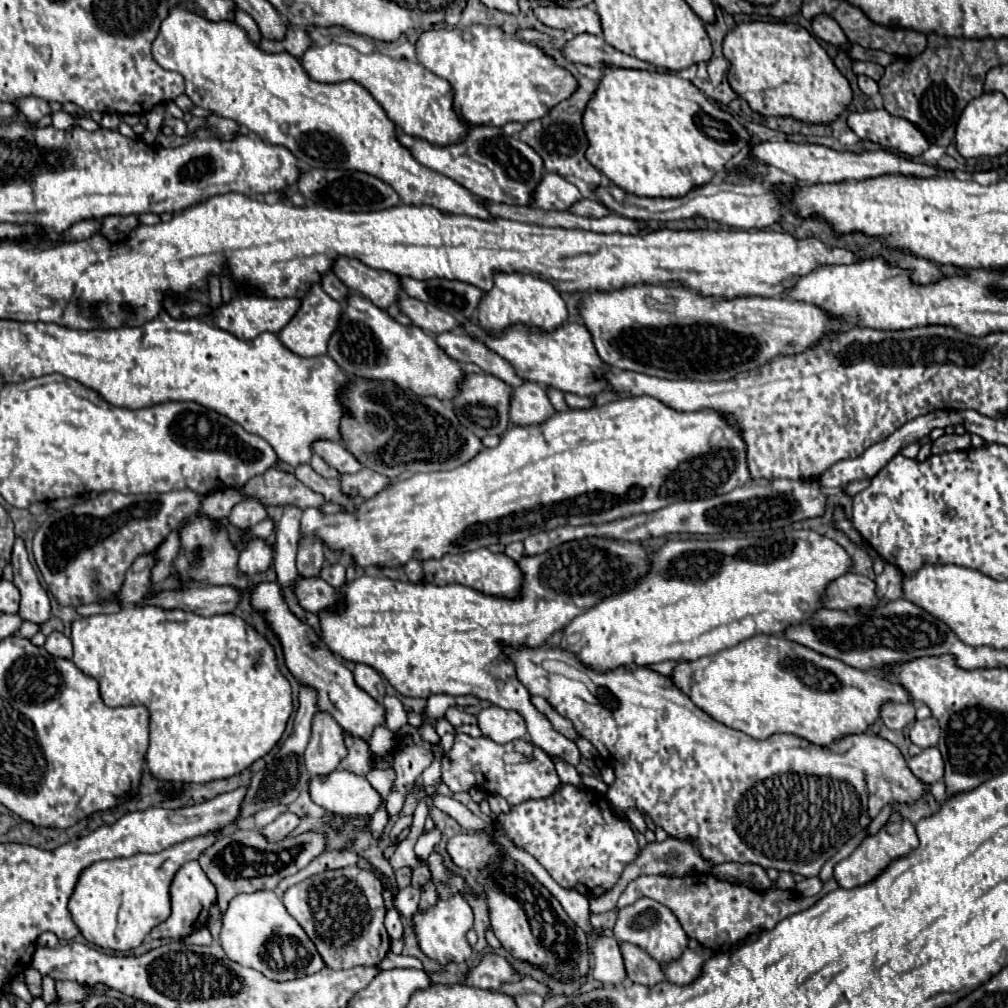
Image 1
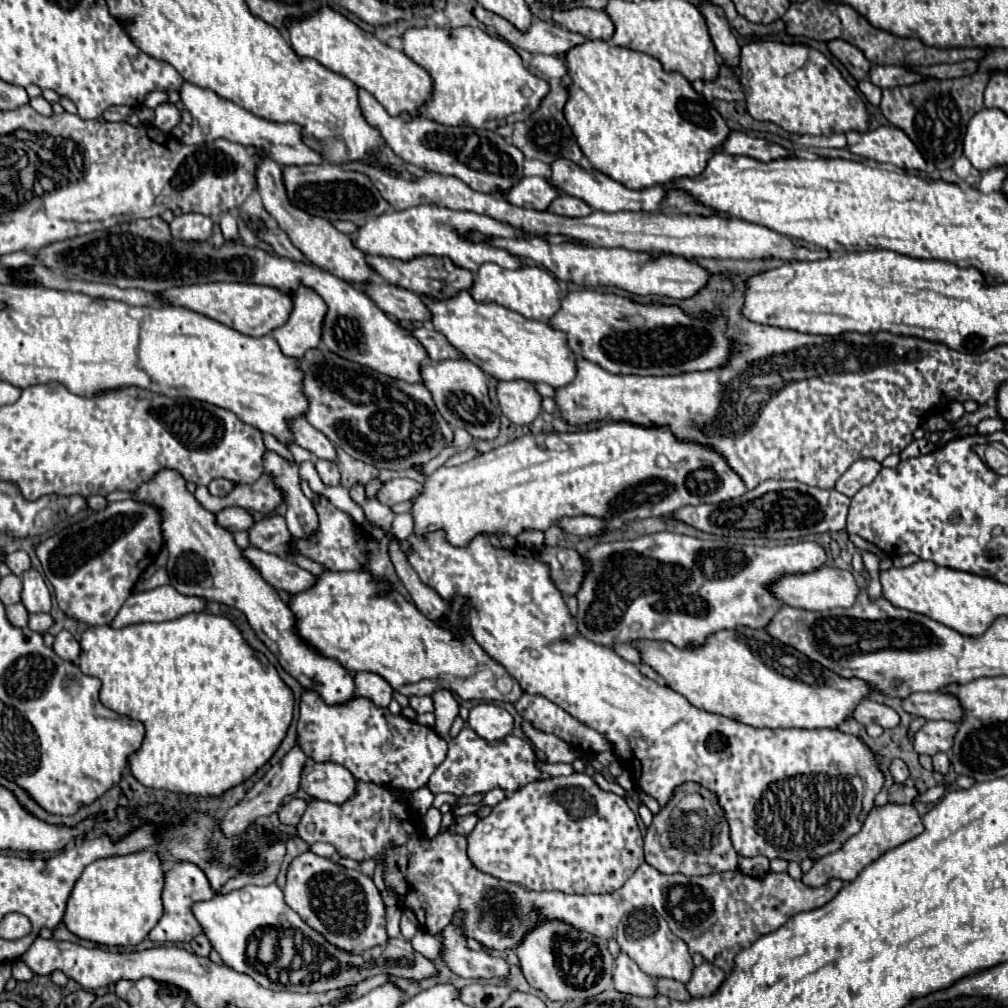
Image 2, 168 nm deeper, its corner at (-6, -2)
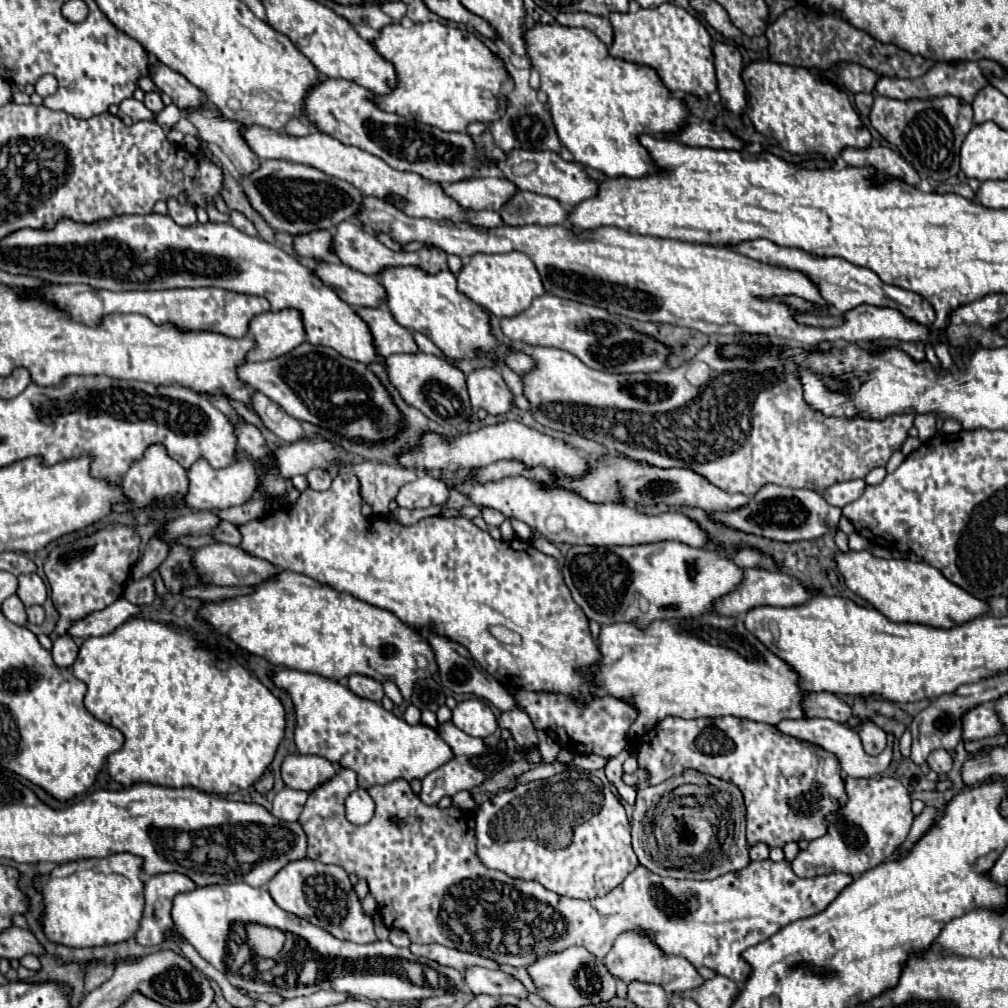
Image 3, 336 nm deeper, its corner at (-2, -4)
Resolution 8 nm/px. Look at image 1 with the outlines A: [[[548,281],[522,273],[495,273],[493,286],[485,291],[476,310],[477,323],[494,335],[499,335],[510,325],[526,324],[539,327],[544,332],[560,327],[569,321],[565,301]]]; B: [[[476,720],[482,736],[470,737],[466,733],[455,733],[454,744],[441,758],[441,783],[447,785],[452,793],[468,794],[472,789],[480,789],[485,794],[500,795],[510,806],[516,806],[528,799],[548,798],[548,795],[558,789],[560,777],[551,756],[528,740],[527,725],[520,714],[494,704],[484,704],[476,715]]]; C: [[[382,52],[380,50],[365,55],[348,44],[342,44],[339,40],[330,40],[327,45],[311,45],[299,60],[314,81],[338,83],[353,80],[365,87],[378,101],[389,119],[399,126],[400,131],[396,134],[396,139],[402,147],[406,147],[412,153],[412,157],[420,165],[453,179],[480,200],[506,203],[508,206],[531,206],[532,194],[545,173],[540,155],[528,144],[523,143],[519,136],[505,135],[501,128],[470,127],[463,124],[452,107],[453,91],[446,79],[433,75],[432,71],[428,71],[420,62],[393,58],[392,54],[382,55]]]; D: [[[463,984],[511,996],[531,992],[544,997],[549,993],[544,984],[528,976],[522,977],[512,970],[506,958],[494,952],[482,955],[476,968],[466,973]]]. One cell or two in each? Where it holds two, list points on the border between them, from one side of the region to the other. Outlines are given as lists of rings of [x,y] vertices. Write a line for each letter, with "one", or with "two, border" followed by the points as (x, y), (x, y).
A: one
B: two, border (482, 736), (487, 736), (493, 742), (499, 743), (513, 741), (516, 738), (527, 738)
C: two, border (468, 126), (461, 139), (443, 145), (433, 144), (425, 138), (400, 131)
D: two, border (521, 977), (515, 981), (505, 982), (494, 989)

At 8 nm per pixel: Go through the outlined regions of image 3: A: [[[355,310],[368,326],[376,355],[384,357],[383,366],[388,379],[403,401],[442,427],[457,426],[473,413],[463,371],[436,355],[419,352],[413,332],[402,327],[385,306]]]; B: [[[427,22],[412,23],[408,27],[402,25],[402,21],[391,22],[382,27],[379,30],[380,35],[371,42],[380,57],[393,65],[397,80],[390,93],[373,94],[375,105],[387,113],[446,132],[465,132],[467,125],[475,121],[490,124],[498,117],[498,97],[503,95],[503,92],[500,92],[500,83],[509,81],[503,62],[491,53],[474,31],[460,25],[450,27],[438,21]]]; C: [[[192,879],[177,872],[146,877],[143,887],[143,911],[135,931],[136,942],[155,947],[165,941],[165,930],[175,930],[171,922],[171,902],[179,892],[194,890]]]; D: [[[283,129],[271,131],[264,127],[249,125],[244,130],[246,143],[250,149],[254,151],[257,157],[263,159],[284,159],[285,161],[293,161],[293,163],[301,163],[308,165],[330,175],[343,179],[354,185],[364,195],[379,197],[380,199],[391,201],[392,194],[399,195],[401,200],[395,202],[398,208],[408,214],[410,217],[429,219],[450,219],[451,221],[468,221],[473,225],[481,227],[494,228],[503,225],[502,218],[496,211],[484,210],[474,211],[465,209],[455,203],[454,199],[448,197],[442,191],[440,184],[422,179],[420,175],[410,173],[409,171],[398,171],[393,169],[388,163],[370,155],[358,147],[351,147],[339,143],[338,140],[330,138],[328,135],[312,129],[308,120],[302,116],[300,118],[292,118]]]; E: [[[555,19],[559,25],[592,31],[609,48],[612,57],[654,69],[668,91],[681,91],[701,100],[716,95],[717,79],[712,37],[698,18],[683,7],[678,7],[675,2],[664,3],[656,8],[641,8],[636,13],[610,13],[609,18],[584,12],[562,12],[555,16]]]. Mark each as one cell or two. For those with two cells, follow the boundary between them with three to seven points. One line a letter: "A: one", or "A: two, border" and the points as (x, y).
A: two, border (418, 352), (397, 352), (384, 358)
B: one
C: one
D: two, border (282, 129), (297, 136), (305, 136), (312, 129)
E: two, border (609, 18), (612, 27), (612, 41), (608, 47)

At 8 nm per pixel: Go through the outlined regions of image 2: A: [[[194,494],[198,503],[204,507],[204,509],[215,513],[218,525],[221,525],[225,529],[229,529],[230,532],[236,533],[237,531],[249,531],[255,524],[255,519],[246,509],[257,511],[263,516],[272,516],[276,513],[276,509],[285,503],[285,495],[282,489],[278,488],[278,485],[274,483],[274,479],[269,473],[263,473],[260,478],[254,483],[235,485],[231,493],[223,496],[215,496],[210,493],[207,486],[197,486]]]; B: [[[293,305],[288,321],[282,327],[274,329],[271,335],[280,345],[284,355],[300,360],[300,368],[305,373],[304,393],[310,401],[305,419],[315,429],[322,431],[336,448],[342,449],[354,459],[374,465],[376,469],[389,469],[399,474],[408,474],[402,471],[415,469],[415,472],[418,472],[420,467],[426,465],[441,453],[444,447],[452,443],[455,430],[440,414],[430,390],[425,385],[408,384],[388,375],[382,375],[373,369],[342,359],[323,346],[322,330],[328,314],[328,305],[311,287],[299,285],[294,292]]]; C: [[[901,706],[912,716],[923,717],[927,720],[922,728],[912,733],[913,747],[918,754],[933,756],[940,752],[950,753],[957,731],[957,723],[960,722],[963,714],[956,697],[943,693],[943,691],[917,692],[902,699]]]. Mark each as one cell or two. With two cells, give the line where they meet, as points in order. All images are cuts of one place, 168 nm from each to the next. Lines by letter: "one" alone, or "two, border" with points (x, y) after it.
A: two, border (246, 508), (232, 505), (222, 508), (215, 513)
B: two, border (322, 345), (311, 348), (299, 359)
C: two, border (927, 720), (947, 719), (956, 723)

